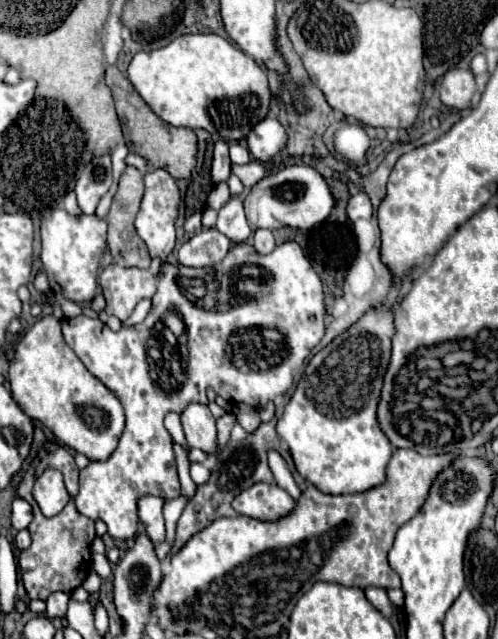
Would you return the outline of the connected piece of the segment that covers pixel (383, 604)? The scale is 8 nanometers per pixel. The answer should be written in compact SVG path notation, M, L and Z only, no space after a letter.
M371 587L371 589L365 591L365 595L367 595L367 599L369 599L385 617L391 617L391 615L393 615L393 605L391 605L385 589L375 589L375 587Z

